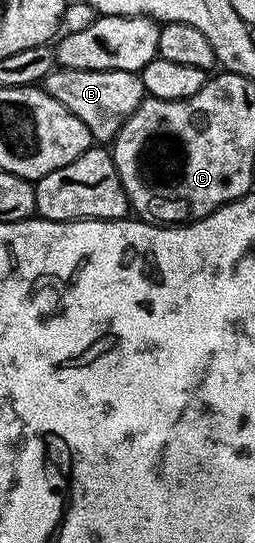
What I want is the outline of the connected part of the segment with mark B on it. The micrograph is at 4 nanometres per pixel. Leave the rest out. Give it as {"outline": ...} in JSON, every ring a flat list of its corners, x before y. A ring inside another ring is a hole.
{"outline":[[56,66,53,71,43,79,41,85,44,92,49,94,49,98,57,98,65,110,77,114,81,122,91,131,91,139,95,142,111,142,121,130,121,126,131,117,133,110,145,99,143,81,134,72,125,70,69,70]]}

